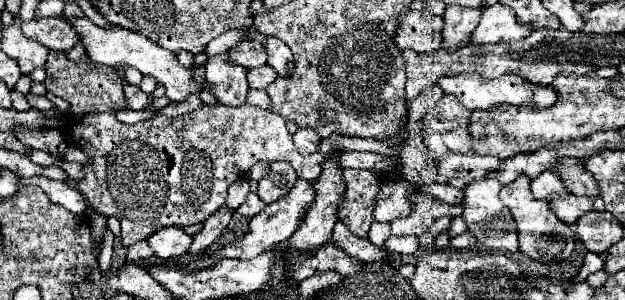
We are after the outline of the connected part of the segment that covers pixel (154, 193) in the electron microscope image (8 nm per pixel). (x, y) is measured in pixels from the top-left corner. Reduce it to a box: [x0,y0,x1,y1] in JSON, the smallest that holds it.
[44,52,330,246]

